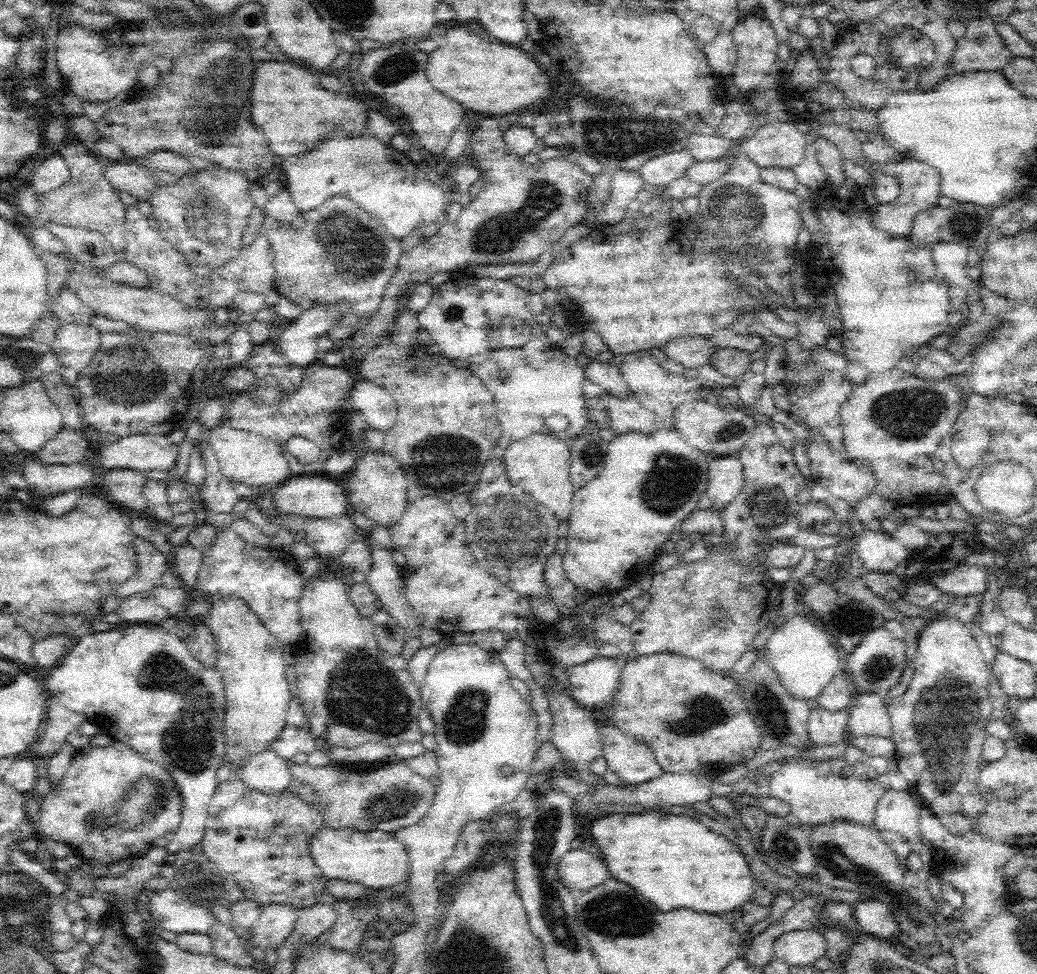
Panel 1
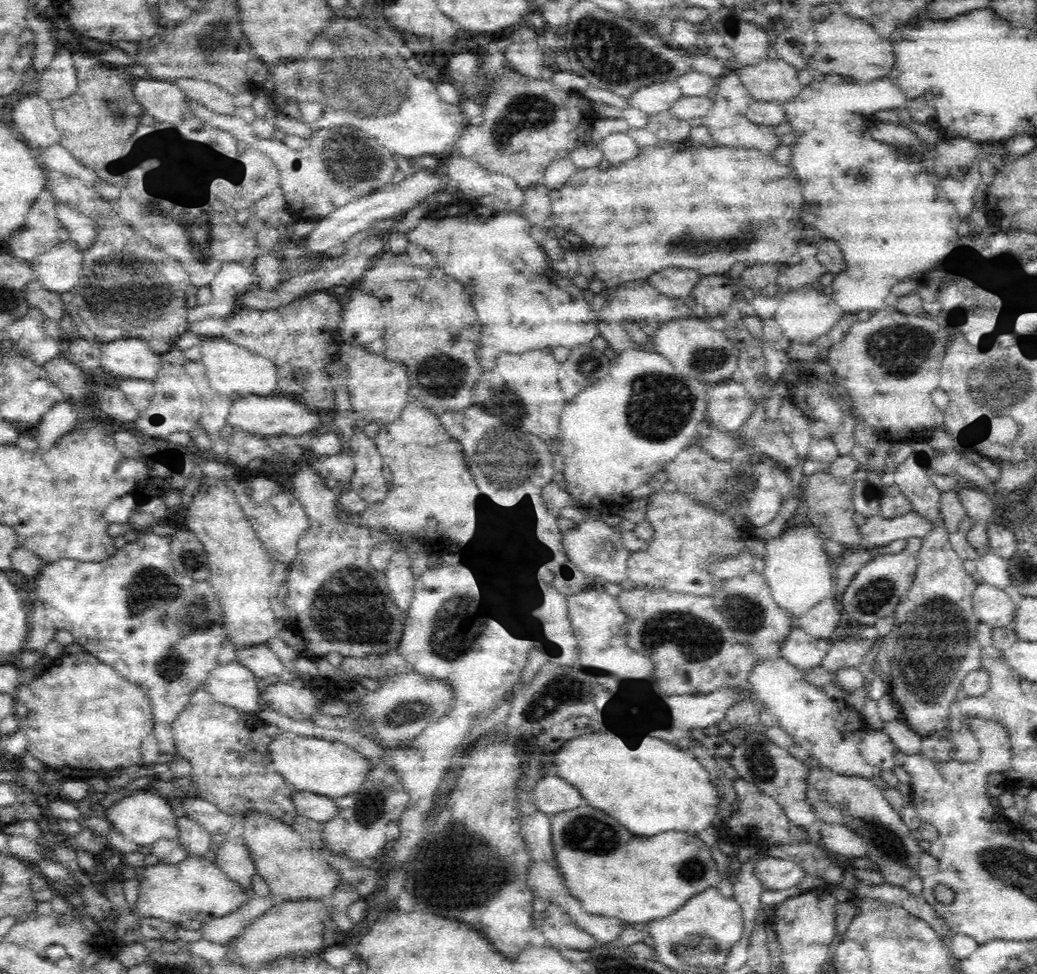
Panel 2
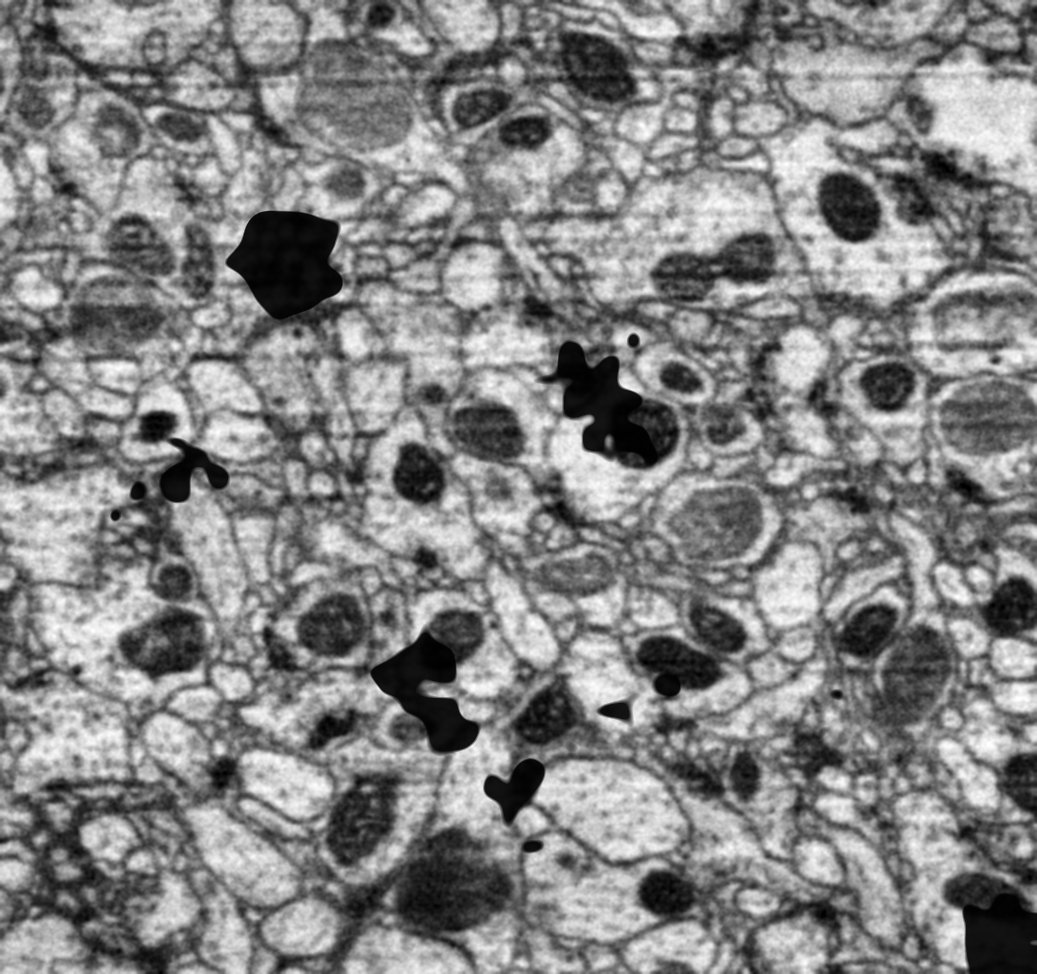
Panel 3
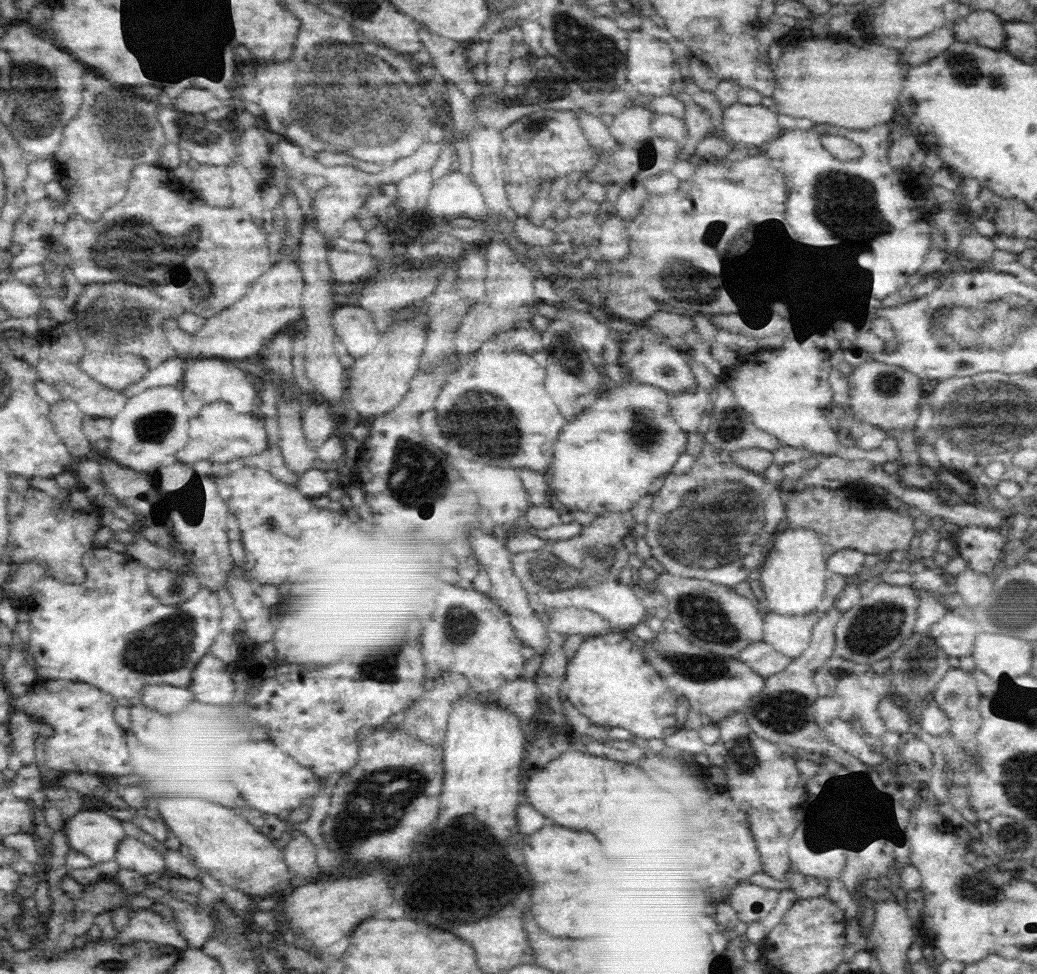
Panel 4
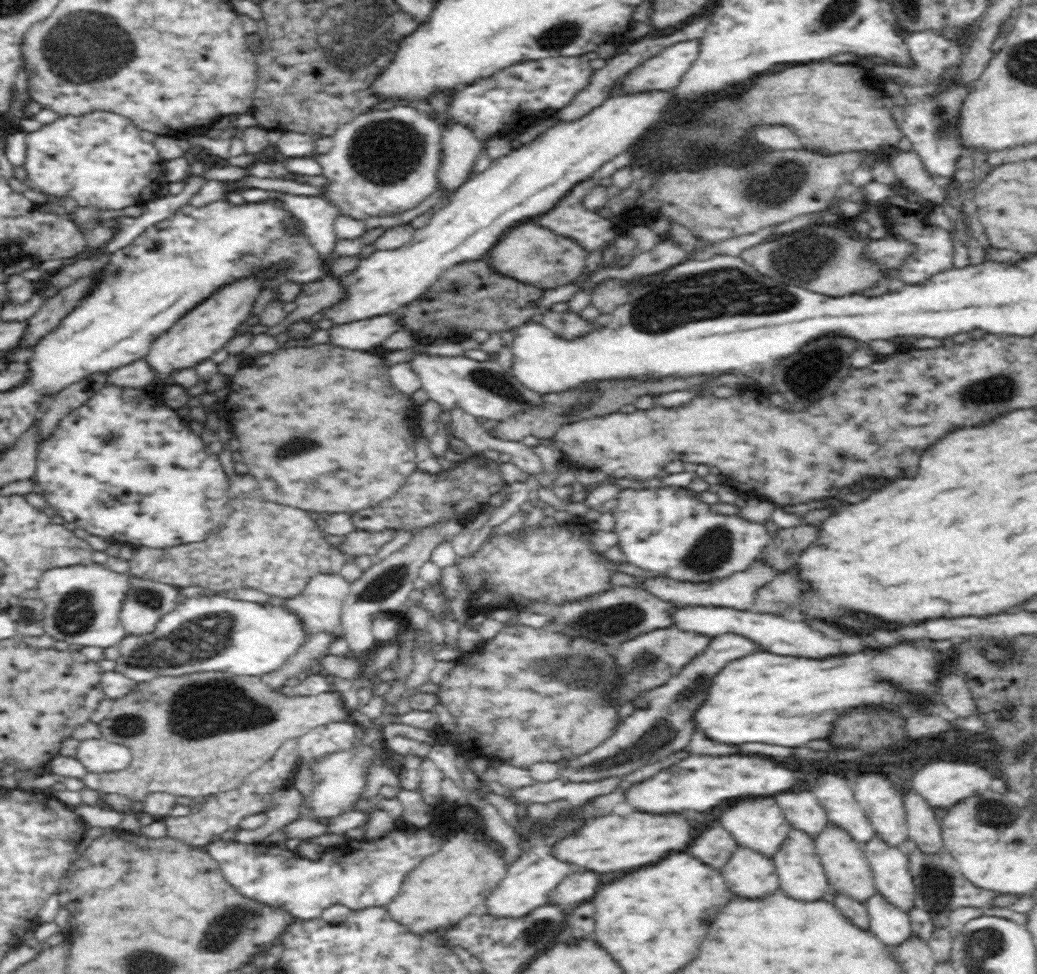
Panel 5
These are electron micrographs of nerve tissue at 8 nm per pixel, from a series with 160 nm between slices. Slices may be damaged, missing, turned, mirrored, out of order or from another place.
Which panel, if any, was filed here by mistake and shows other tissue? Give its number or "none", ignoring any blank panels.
5

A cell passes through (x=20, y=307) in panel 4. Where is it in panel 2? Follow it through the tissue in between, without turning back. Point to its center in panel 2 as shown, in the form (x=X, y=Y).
(x=58, y=271)

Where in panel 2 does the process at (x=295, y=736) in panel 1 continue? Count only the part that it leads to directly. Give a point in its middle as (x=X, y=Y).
(x=259, y=660)

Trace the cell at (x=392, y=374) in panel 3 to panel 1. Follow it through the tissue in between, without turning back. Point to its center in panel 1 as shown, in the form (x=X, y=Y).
(x=378, y=489)

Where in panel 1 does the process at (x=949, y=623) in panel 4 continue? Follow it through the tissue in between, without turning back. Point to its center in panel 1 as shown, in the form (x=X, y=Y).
(x=1018, y=677)

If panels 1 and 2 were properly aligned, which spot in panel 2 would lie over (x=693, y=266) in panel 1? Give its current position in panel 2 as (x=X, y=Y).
(x=692, y=194)

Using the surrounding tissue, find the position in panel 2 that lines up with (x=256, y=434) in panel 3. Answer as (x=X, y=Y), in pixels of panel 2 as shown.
(x=268, y=411)

